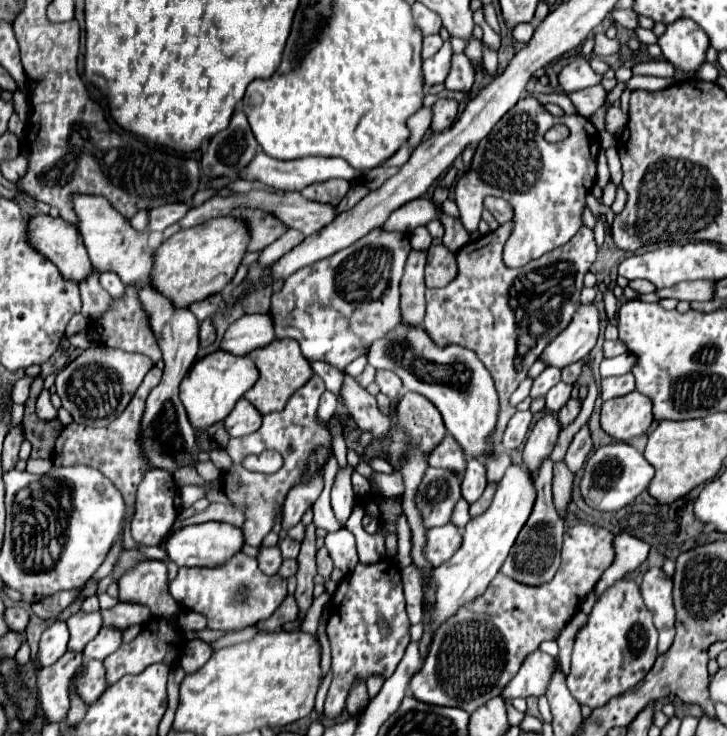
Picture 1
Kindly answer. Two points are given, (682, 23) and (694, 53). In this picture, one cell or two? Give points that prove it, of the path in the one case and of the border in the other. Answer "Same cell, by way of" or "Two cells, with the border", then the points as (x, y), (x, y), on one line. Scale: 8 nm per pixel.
Same cell, by way of (675, 39)

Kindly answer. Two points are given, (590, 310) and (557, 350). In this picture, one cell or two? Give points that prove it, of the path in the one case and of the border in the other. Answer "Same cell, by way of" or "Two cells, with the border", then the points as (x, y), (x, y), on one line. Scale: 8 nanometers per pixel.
Same cell, by way of (575, 327)

